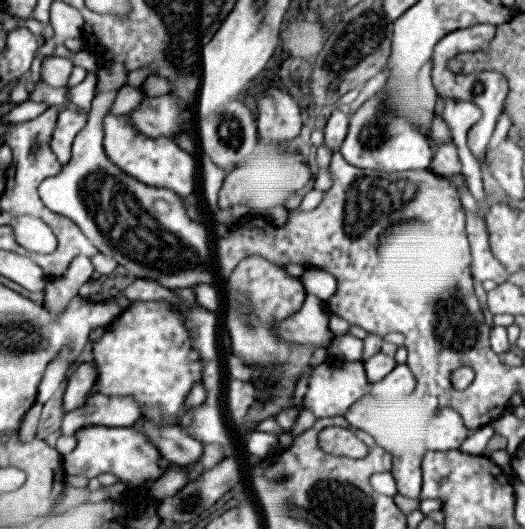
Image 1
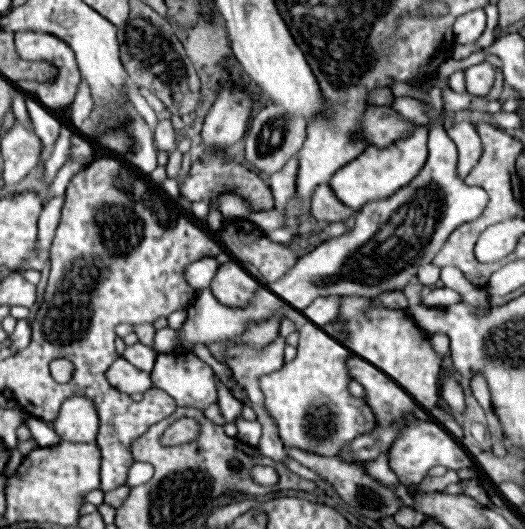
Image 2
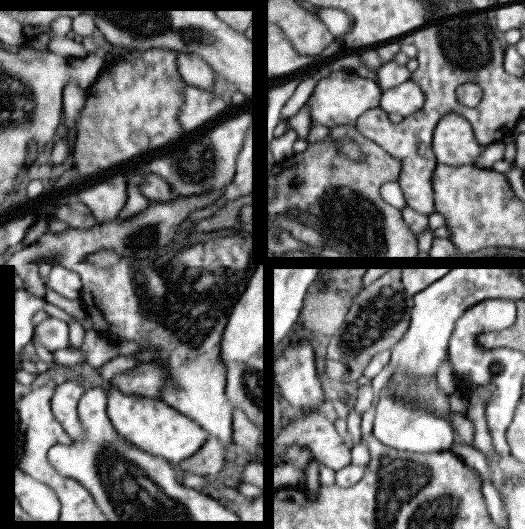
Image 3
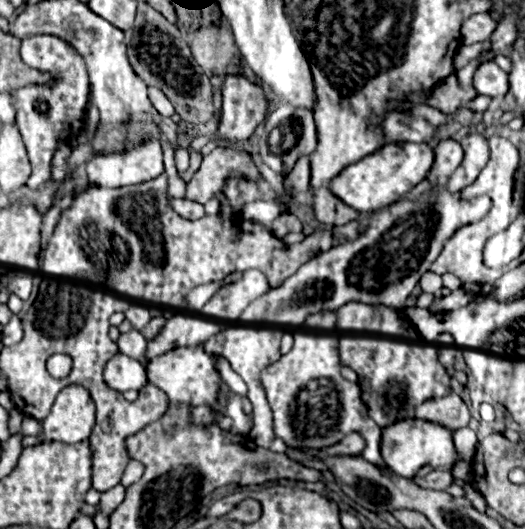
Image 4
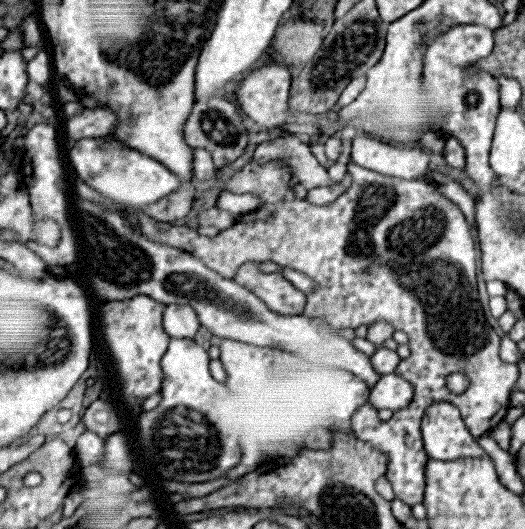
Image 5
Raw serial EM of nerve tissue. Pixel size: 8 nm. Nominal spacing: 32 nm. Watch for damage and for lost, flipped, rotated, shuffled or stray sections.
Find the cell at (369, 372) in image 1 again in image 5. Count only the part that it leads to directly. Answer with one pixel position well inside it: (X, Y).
(385, 361)

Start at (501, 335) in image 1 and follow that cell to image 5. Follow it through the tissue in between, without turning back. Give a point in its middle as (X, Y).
(510, 354)

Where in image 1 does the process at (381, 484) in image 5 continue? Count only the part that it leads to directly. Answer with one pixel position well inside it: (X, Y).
(383, 482)

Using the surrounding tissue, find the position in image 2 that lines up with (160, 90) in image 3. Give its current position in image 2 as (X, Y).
(352, 334)

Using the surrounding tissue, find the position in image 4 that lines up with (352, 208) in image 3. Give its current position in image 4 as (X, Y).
(173, 485)

